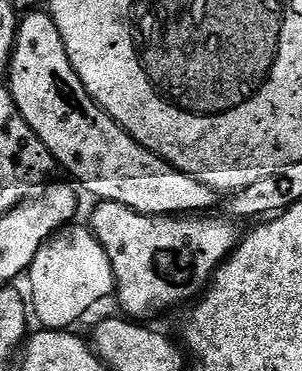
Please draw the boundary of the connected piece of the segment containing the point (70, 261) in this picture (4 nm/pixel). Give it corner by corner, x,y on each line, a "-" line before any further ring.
78,222
71,223
60,232
55,232
50,239
44,242
44,246
40,246
40,250
36,254
28,273
29,280
30,296
28,292
28,300
32,305
33,315
34,312
38,315
38,320
42,323
39,325
46,330
73,329
75,327
73,324
81,316
88,315
109,292
111,295
116,288
112,262
104,250
104,246
100,246
98,237
94,235
89,227
81,228

